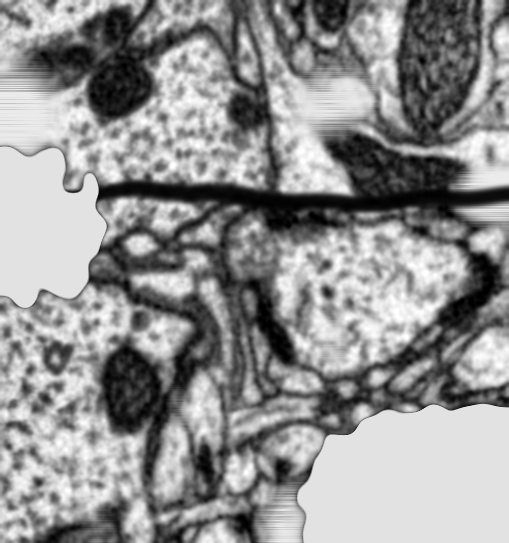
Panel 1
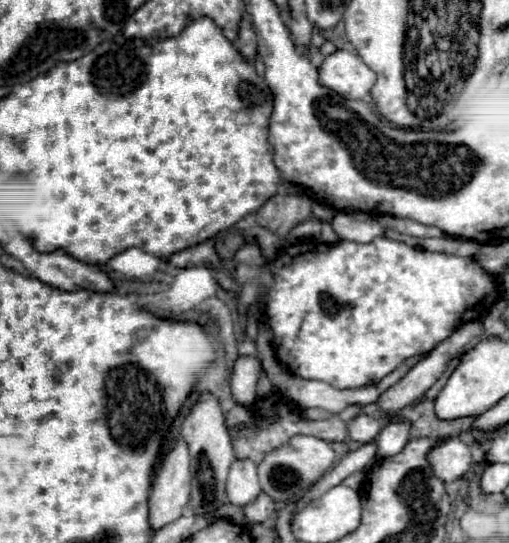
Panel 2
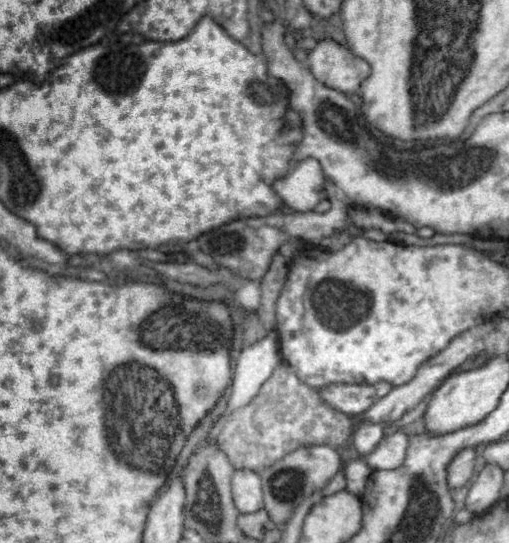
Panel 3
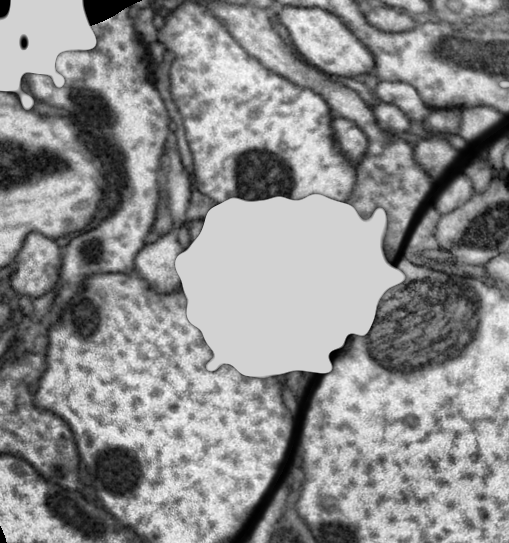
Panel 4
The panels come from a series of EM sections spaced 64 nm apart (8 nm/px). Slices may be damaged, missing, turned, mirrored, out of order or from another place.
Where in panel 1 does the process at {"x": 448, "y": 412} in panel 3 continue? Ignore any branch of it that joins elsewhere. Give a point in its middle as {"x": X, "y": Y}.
{"x": 497, "y": 355}

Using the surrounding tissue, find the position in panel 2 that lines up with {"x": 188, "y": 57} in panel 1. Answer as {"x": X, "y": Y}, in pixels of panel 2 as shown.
{"x": 188, "y": 47}

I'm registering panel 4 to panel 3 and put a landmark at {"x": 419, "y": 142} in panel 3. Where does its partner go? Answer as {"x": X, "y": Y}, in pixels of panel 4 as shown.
{"x": 85, "y": 160}

